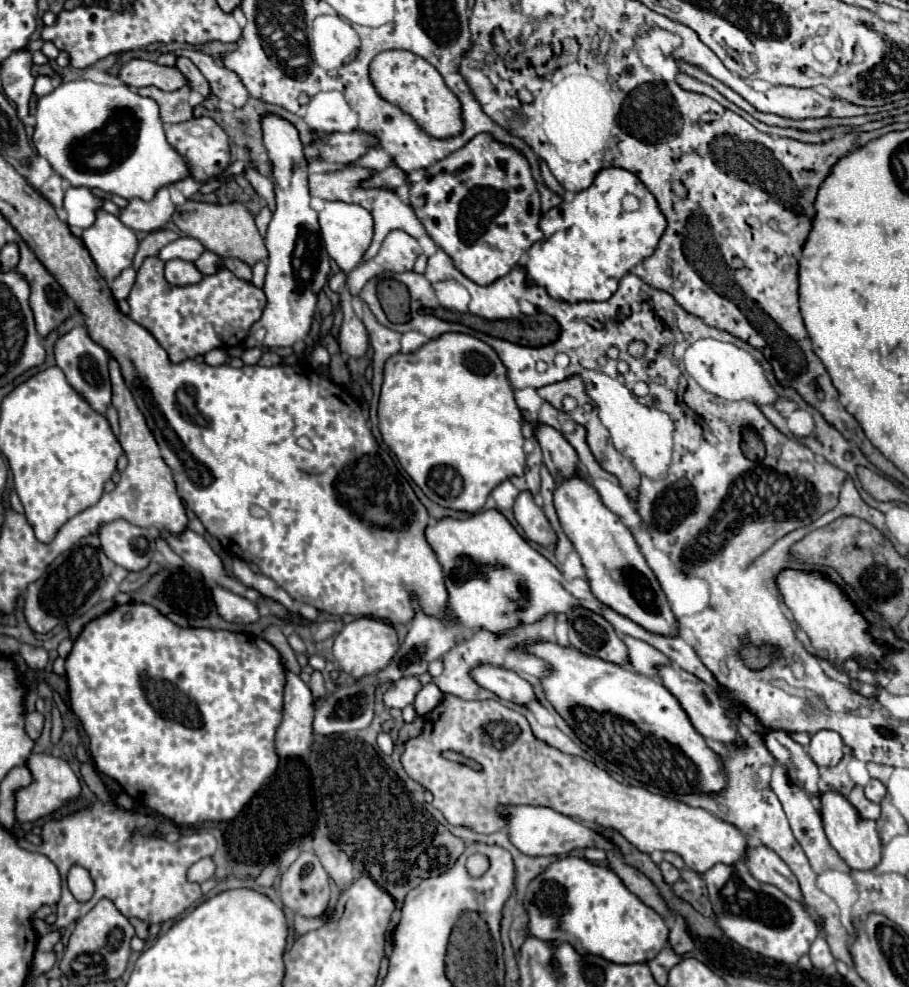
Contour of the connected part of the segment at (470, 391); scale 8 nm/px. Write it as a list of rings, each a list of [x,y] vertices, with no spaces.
[[[444,333],[424,343],[416,353],[392,355],[384,365],[378,421],[384,443],[394,451],[404,471],[428,499],[442,507],[476,513],[498,483],[524,473],[522,413],[514,401],[504,363],[490,345],[472,335]]]

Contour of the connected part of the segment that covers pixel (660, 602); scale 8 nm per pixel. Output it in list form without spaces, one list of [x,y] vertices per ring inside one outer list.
[[[586,477],[560,481],[554,491],[554,503],[566,535],[582,557],[582,563],[588,571],[590,589],[596,599],[654,635],[676,637],[678,621],[660,589],[658,579],[640,553],[630,529],[618,515],[604,507],[598,491],[590,485],[590,481]]]

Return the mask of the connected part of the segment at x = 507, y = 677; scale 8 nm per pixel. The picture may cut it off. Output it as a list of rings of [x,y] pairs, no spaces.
[[[480,665],[472,671],[472,677],[480,687],[484,687],[484,689],[496,693],[500,699],[512,701],[516,705],[528,705],[532,701],[538,701],[534,687],[510,669]]]

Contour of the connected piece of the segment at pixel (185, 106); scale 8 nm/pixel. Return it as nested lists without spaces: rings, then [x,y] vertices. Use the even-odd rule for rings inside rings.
[[[140,87],[138,95],[150,97],[160,107],[160,117],[164,123],[184,123],[192,119],[192,107],[188,103],[190,87],[182,87],[176,91],[162,91],[158,87]]]

